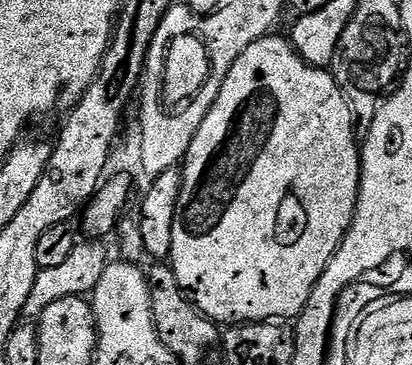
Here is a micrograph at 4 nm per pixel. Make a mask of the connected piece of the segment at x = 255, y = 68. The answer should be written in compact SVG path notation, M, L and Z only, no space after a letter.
M269 35L250 43L242 55L230 67L230 75L222 83L222 91L218 91L218 99L210 107L206 119L202 119L202 127L198 127L198 135L194 135L194 143L190 143L188 156L182 162L184 182L182 195L178 199L178 211L174 219L174 243L170 264L174 275L178 275L178 283L184 292L192 298L197 309L210 321L224 327L253 321L272 321L273 319L295 319L306 307L310 299L310 291L325 280L328 264L334 254L340 251L340 241L346 235L350 223L354 219L354 211L360 204L360 182L362 166L360 164L361 146L352 130L352 116L347 99L342 95L338 83L328 69L319 69L307 65L293 49L287 36Z

